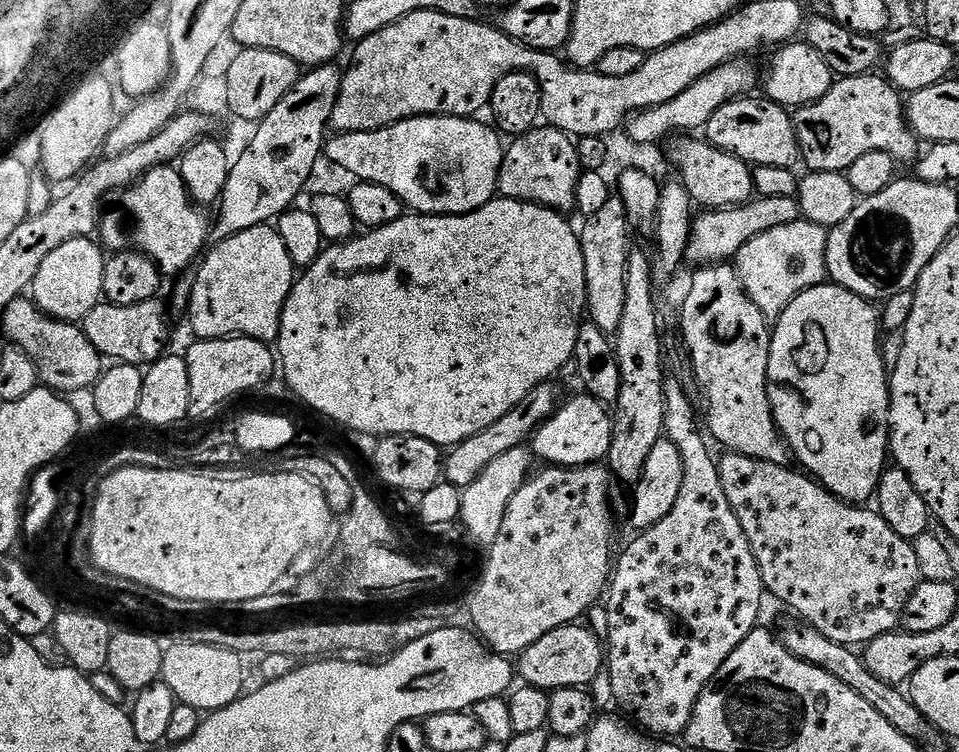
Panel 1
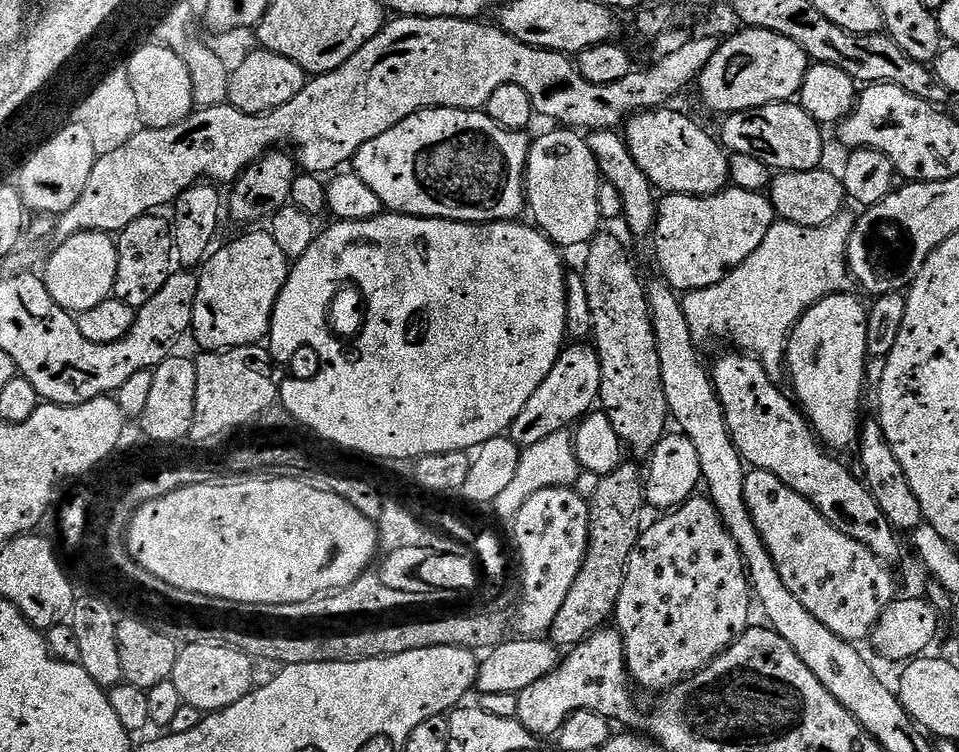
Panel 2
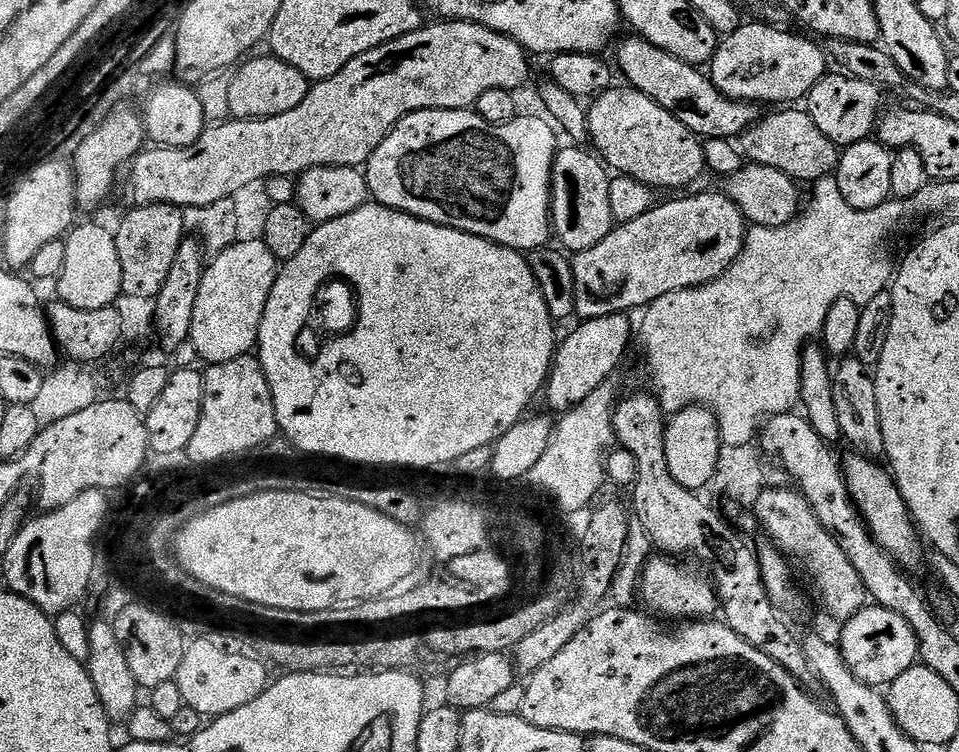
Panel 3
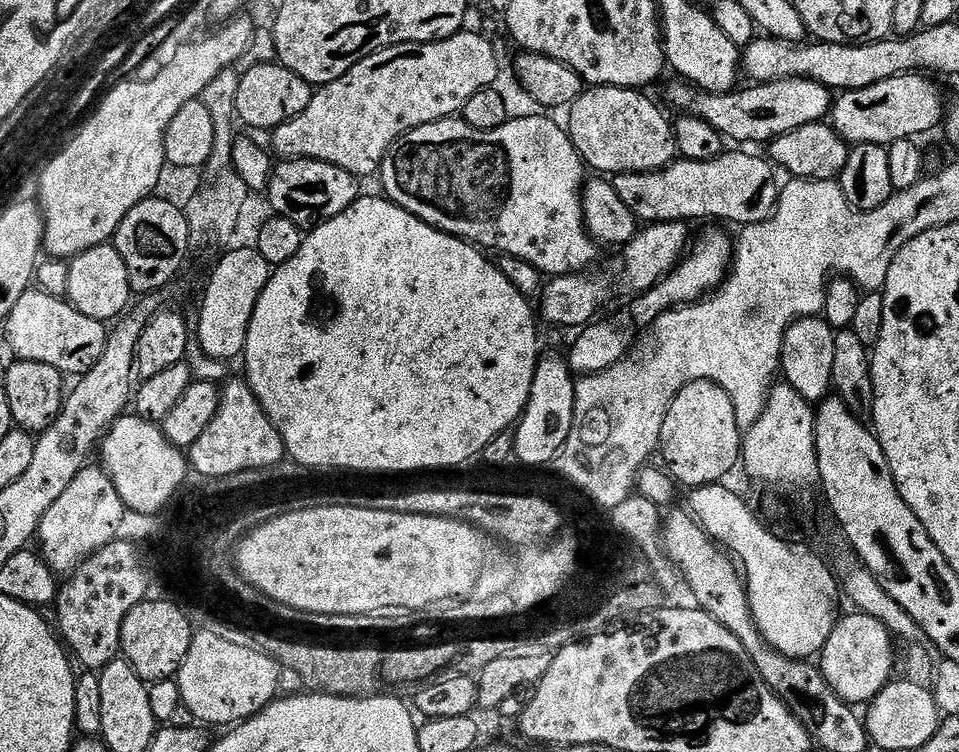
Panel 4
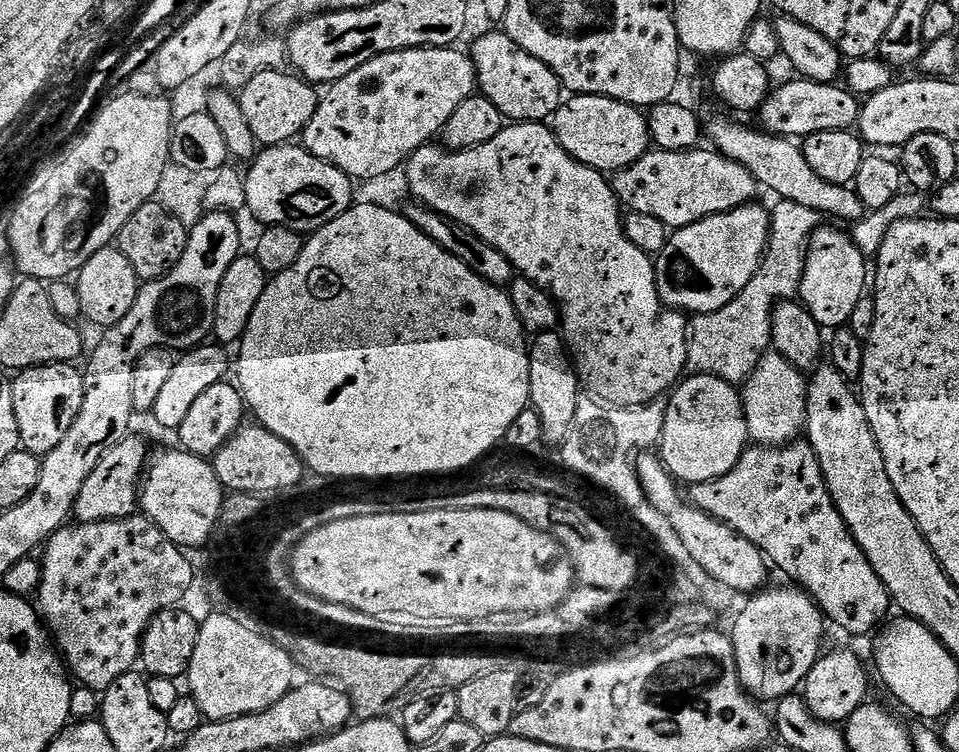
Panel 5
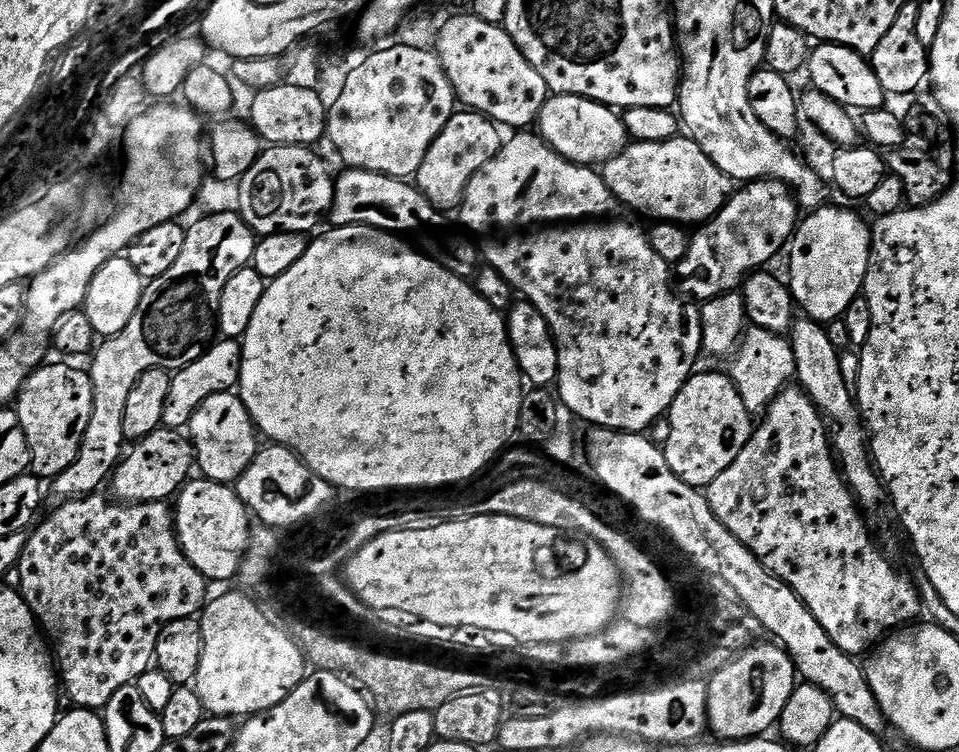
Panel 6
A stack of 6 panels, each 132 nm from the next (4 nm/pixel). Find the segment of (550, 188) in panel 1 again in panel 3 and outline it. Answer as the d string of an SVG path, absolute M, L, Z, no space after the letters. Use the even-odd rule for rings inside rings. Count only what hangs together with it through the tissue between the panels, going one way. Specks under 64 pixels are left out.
M580 146L568 147L572 148L561 147L557 151L552 167L552 231L555 239L560 239L559 247L575 254L598 246L598 242L613 230L610 210L612 176L599 155L583 152Z

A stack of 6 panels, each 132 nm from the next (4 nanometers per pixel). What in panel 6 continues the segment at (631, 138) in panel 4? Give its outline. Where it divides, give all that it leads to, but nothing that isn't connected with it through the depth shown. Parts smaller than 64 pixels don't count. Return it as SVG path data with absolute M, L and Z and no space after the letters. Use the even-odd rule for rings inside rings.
M549 95L540 111L538 135L562 158L585 166L604 165L630 143L623 115L617 109L581 96Z

